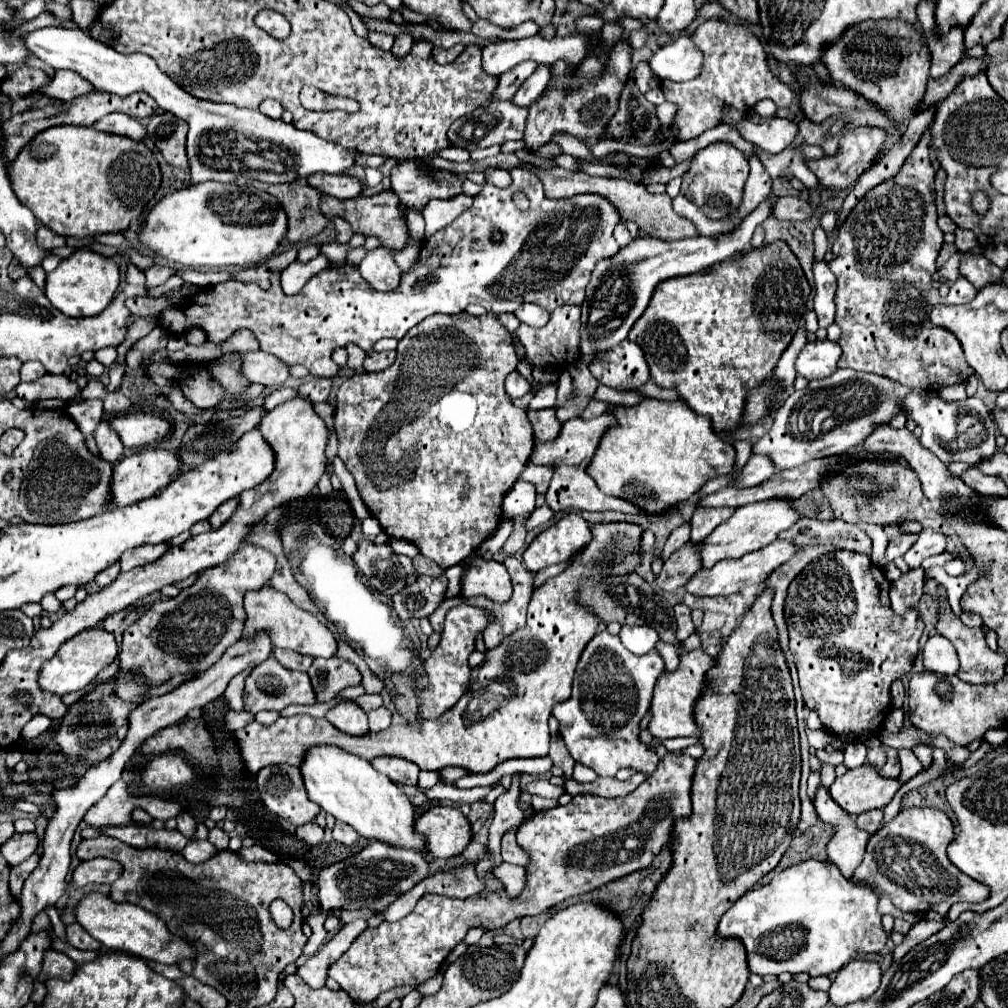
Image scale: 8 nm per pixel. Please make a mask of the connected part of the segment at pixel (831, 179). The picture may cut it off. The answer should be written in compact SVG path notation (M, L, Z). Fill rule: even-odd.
M855 127L855 129L849 129L841 137L841 143L839 143L839 149L837 149L835 157L821 157L819 161L809 161L809 167L817 175L819 183L825 189L837 193L837 191L849 187L851 183L855 183L861 177L861 173L865 173L871 167L875 155L881 151L885 139L887 139L887 131L879 129L879 127Z

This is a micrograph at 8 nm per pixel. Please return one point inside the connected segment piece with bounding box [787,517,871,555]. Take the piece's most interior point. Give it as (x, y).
(844, 535)

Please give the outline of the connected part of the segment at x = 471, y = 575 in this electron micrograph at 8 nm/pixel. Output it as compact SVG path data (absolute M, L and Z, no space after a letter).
M475 553L475 559L463 573L461 581L461 595L463 597L477 597L485 595L493 601L509 601L511 597L511 577L503 563L485 561L481 553Z

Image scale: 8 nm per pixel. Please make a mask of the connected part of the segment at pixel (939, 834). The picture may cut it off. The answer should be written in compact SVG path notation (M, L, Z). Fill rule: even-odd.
M933 807L903 809L893 821L871 835L865 859L855 869L853 879L869 881L879 891L887 893L901 911L935 911L945 917L951 905L959 901L981 903L981 899L989 895L987 885L959 873L959 869L947 861L947 845L953 835L953 823L943 811Z

